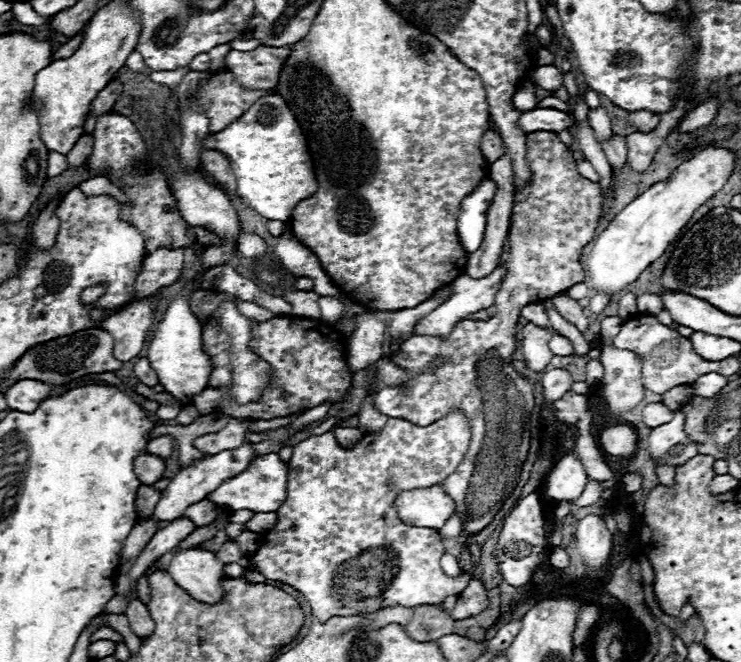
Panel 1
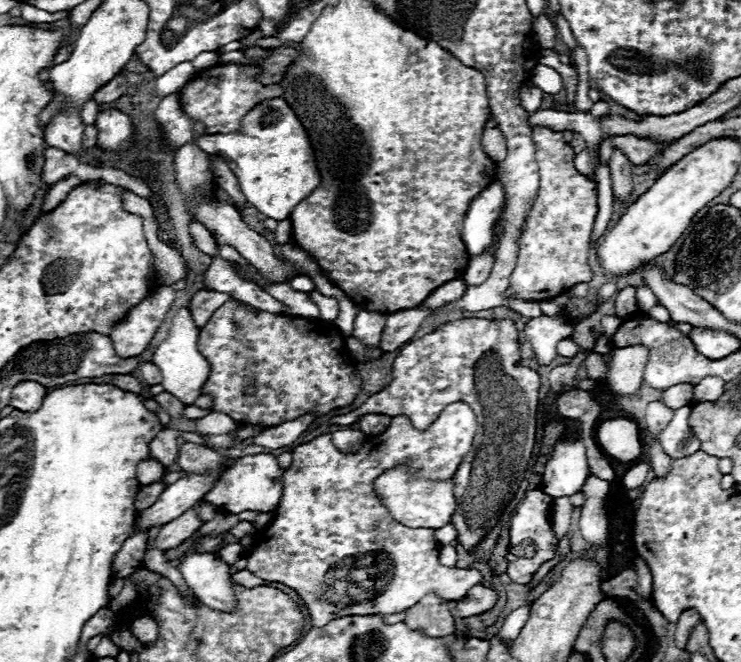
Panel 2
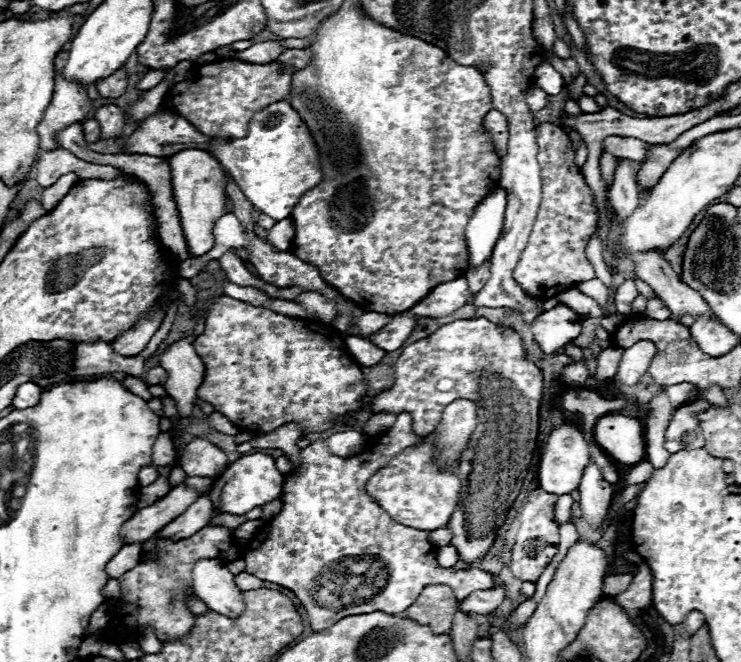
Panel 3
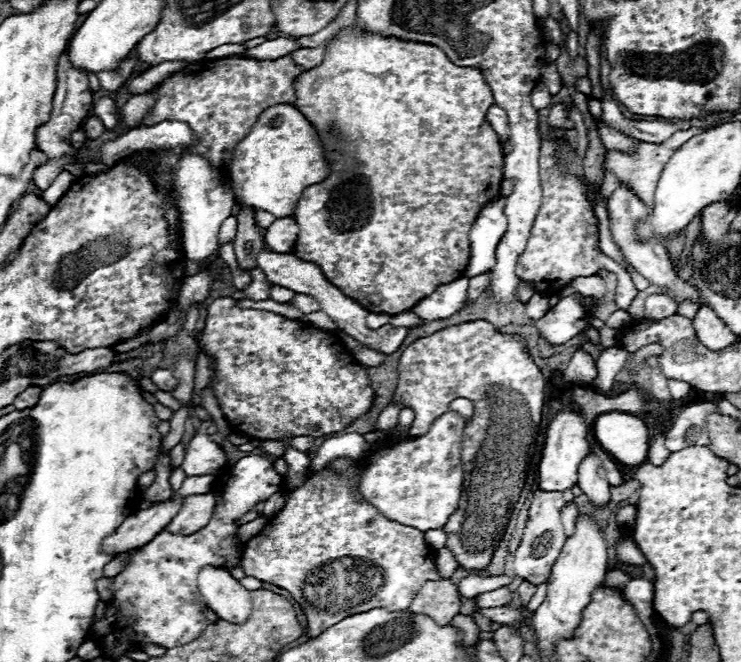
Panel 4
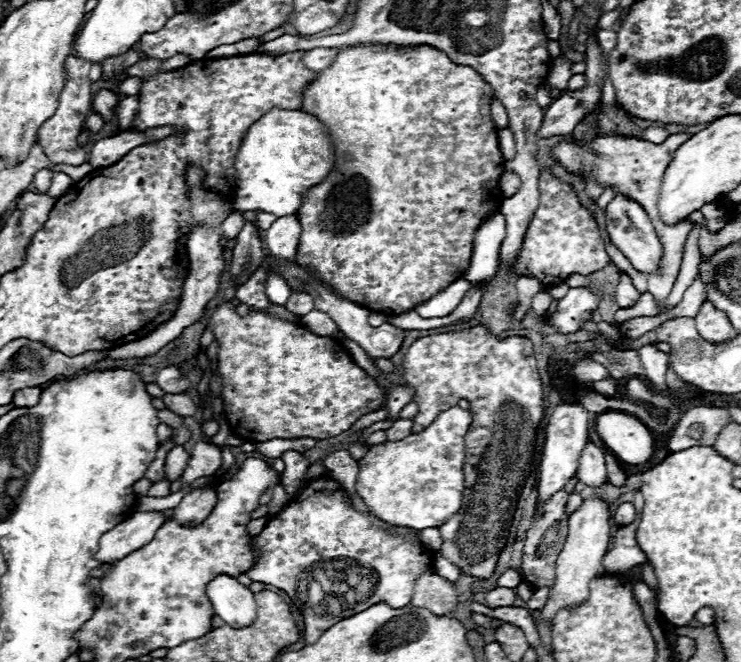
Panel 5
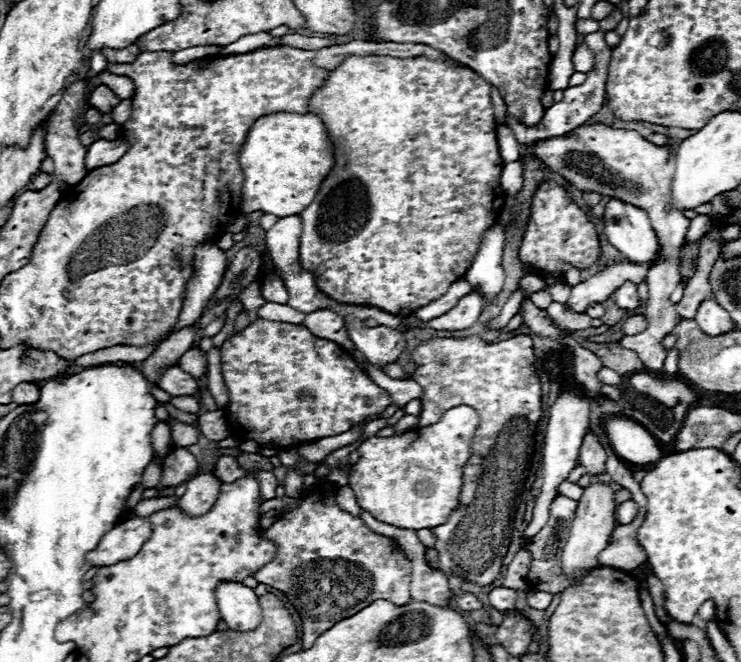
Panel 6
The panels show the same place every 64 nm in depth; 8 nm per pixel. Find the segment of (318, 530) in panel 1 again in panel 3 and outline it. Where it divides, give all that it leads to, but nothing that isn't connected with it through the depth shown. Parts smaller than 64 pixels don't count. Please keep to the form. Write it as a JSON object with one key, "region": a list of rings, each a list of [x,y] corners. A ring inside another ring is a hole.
{"region":[[[454,400],[448,404],[448,408],[444,409],[442,420],[436,426],[436,430],[426,436],[414,434],[412,416],[408,412],[402,412],[398,414],[394,426],[384,436],[376,438],[376,442],[368,442],[368,448],[364,448],[358,456],[350,456],[350,458],[334,456],[328,450],[326,440],[316,440],[310,446],[302,448],[298,468],[294,468],[290,474],[284,476],[282,510],[268,522],[266,534],[262,534],[262,528],[260,528],[258,534],[248,544],[248,552],[244,554],[246,572],[254,574],[260,580],[268,580],[268,582],[290,588],[298,596],[302,606],[306,608],[310,626],[314,632],[324,630],[326,626],[332,626],[344,616],[370,614],[374,610],[382,610],[386,614],[400,614],[410,604],[416,602],[416,598],[422,594],[426,586],[440,586],[440,584],[450,586],[458,600],[470,596],[474,590],[492,588],[492,576],[478,568],[454,570],[454,568],[438,566],[438,560],[436,560],[438,548],[428,540],[430,532],[408,528],[408,526],[394,522],[380,508],[380,504],[366,492],[366,482],[380,468],[384,468],[396,454],[400,454],[408,446],[420,444],[424,438],[430,438],[438,450],[434,456],[438,470],[454,468],[460,462],[460,454],[464,452],[476,426],[478,426],[478,414],[476,414],[474,402]],[[372,586],[376,588],[376,596],[370,596],[370,594],[364,596],[364,592],[370,592],[366,588],[372,588]]]}

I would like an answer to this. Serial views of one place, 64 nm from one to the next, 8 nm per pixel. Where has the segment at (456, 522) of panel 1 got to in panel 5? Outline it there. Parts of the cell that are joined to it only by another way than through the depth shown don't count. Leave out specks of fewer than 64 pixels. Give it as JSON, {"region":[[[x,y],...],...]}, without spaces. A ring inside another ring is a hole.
{"region":[[[426,528],[426,530],[422,530],[420,532],[420,540],[422,540],[422,544],[426,546],[426,548],[430,548],[430,550],[440,550],[440,546],[442,546],[442,536],[440,536],[440,532],[438,532],[438,528]]]}

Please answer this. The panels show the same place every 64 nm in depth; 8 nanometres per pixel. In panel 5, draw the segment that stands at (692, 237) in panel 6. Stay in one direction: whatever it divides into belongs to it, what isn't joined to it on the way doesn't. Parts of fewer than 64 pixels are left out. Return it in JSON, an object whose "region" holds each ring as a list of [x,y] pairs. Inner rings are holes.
{"region":[[[700,224],[694,226],[694,230],[690,232],[686,246],[684,246],[684,260],[682,260],[682,268],[678,272],[678,278],[674,282],[672,292],[668,294],[668,298],[664,300],[666,310],[672,310],[680,300],[682,294],[686,292],[686,288],[694,282],[696,274],[698,274],[698,262],[700,262],[700,252],[698,252],[698,232],[700,232]]]}

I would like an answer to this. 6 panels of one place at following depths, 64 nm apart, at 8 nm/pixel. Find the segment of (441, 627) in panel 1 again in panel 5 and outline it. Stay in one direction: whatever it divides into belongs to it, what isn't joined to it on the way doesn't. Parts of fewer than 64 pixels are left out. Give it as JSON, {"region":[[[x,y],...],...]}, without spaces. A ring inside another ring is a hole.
{"region":[[[424,574],[416,582],[414,598],[410,604],[416,608],[426,608],[434,616],[448,616],[458,606],[458,594],[450,580],[438,574]]]}

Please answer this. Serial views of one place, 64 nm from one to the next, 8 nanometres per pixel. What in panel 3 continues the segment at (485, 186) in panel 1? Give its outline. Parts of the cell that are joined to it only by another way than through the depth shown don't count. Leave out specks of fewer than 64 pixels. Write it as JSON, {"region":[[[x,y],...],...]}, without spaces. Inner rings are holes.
{"region":[[[496,186],[478,206],[468,220],[464,238],[470,252],[470,266],[478,266],[492,256],[492,248],[500,236],[506,208],[506,192]]]}

